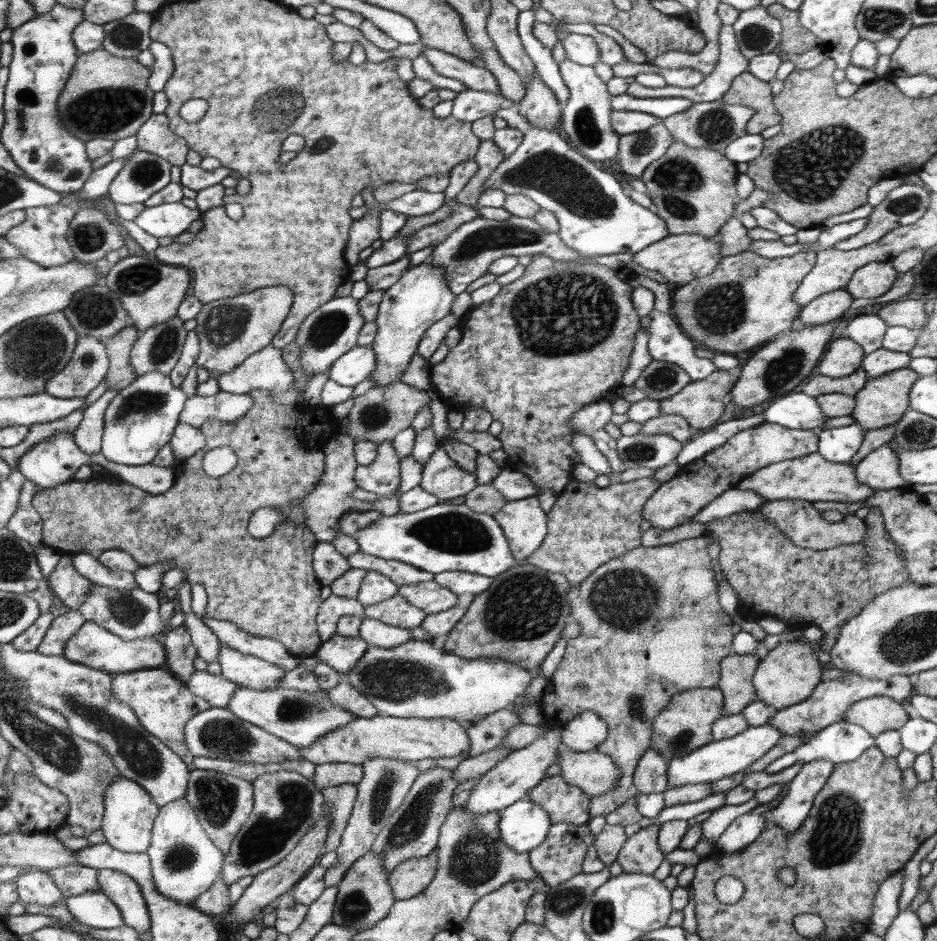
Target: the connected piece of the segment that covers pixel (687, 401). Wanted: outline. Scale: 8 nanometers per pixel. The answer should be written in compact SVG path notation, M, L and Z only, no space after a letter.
M716 369L702 380L691 380L680 392L660 401L661 414L679 415L698 430L713 427L724 414L724 397L736 379L736 373Z

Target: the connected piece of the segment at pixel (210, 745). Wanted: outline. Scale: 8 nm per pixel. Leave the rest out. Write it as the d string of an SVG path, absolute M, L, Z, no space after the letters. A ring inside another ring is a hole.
M209 706L192 716L186 723L185 742L194 757L223 758L235 762L254 762L255 764L282 764L286 761L300 760L296 746L284 742L282 738L269 734L263 728L239 719L229 708Z

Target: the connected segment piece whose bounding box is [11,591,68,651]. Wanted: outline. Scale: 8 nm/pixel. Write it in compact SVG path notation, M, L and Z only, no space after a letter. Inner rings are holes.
M52 591L52 607L42 613L20 636L12 640L12 645L18 650L36 651L38 644L42 642L46 630L50 628L52 620L58 618L60 614L68 611L68 607L62 603L62 599Z

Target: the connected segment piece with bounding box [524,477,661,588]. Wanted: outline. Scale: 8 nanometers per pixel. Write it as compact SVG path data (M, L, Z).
M653 477L627 483L612 481L604 488L572 479L547 514L548 535L524 562L563 574L572 588L580 586L602 564L641 545L642 508L660 485Z

